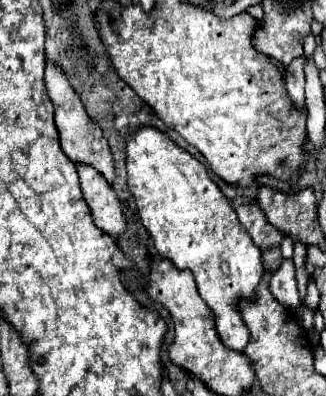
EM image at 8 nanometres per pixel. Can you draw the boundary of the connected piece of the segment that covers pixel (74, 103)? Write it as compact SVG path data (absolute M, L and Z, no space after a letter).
M46 61L46 91L50 101L54 103L54 121L58 127L58 135L60 135L60 147L62 151L76 163L86 163L96 167L106 179L108 183L114 181L114 161L108 149L108 141L104 139L100 127L86 115L86 109L80 101L80 97L76 95L76 91L72 89L72 85L68 83L66 73L62 71L62 67L54 61Z

